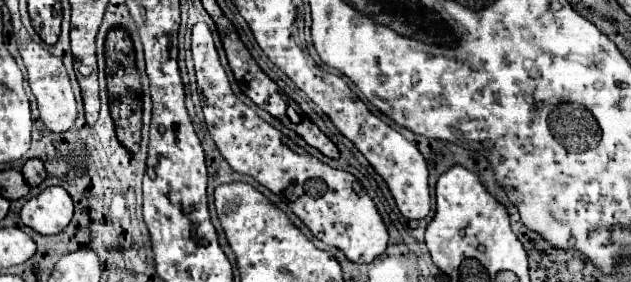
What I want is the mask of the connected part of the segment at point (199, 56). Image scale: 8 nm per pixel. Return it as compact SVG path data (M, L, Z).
M198 22L192 28L192 56L198 90L206 98L204 120L208 132L230 168L252 176L270 192L284 196L290 210L310 228L310 232L324 244L342 250L348 260L368 264L380 256L388 244L388 230L358 178L350 172L322 164L234 96L228 76L220 64L210 28L204 22Z

